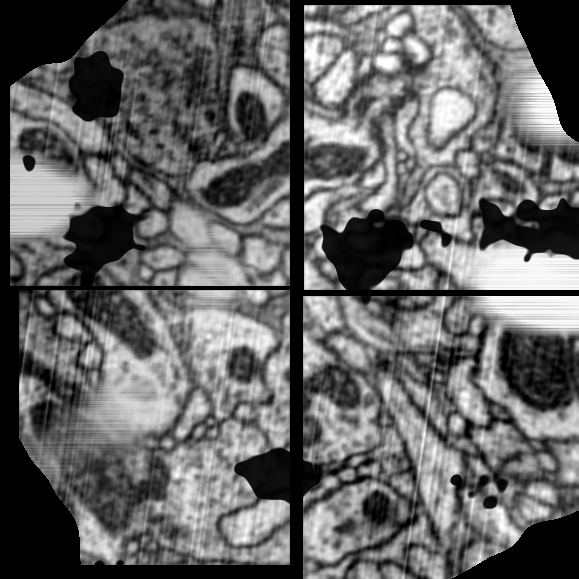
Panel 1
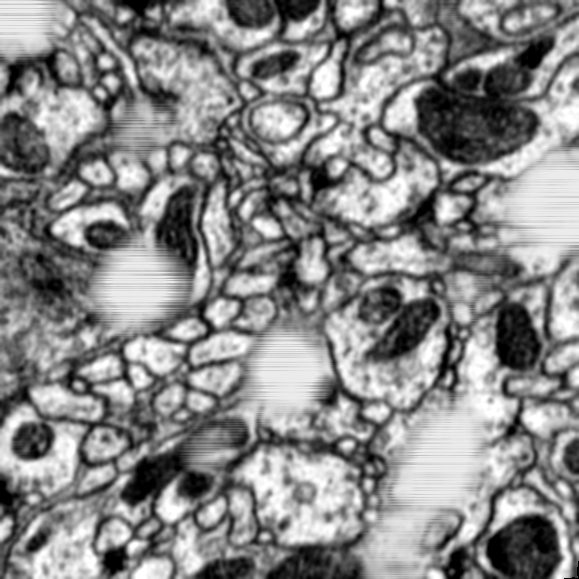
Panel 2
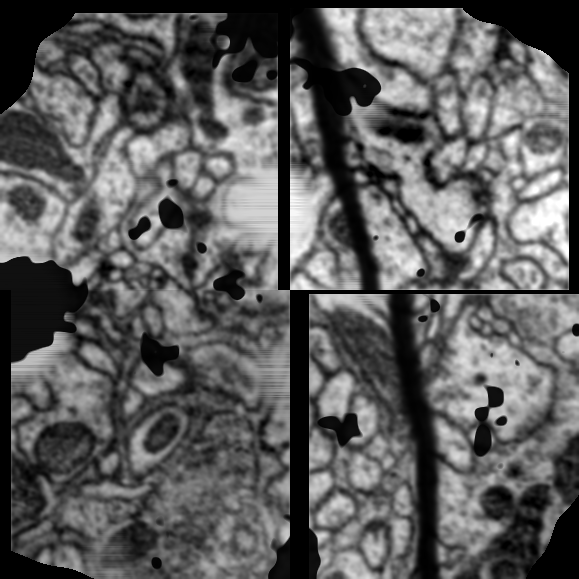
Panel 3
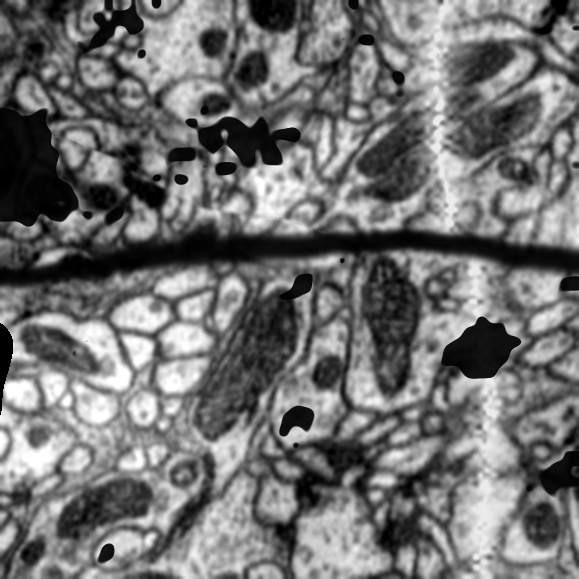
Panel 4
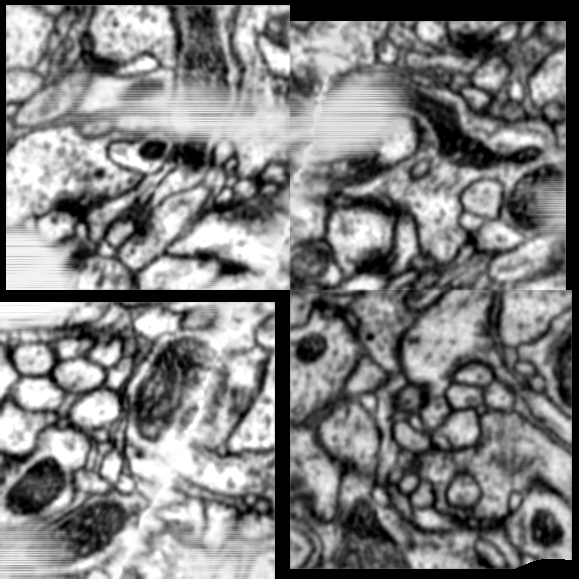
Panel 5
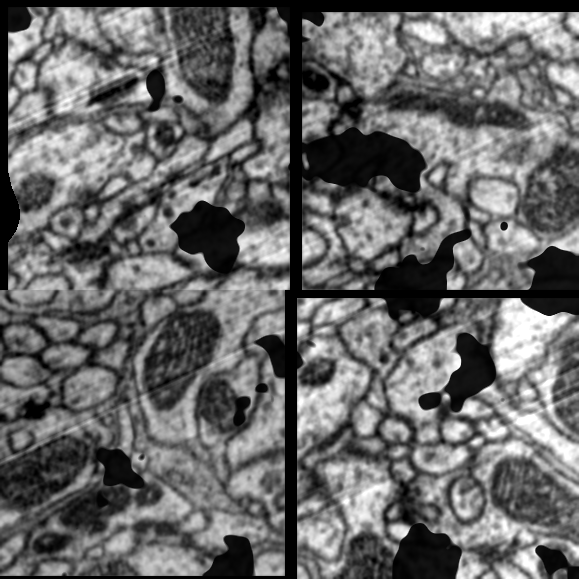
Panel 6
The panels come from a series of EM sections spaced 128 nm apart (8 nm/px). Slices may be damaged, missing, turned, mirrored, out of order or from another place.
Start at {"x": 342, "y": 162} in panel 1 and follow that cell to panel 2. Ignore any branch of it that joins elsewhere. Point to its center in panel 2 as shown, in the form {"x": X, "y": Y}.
{"x": 176, "y": 257}

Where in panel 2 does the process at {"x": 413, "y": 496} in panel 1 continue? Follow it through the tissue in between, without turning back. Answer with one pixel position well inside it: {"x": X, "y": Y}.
{"x": 489, "y": 301}

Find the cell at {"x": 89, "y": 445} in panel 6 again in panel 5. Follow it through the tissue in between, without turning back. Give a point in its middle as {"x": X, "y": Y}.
{"x": 35, "y": 487}

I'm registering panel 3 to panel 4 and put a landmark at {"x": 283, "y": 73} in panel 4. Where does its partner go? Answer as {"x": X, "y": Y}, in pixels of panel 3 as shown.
{"x": 82, "y": 168}

